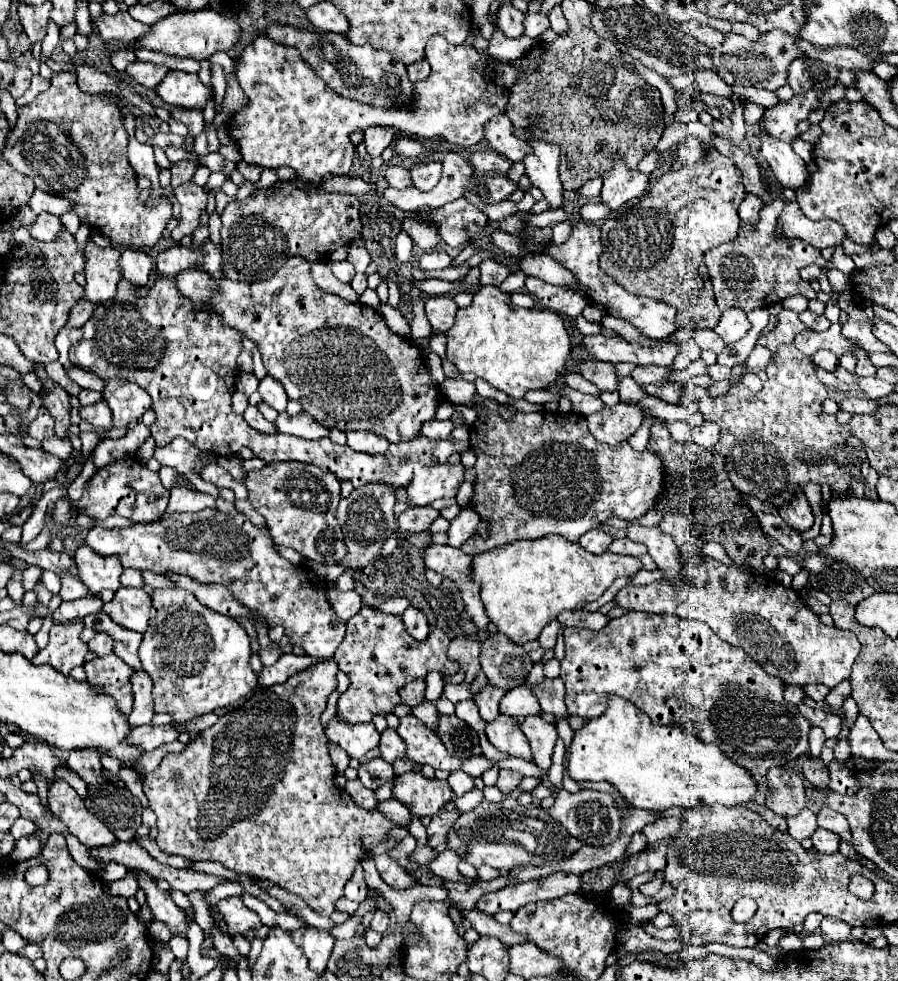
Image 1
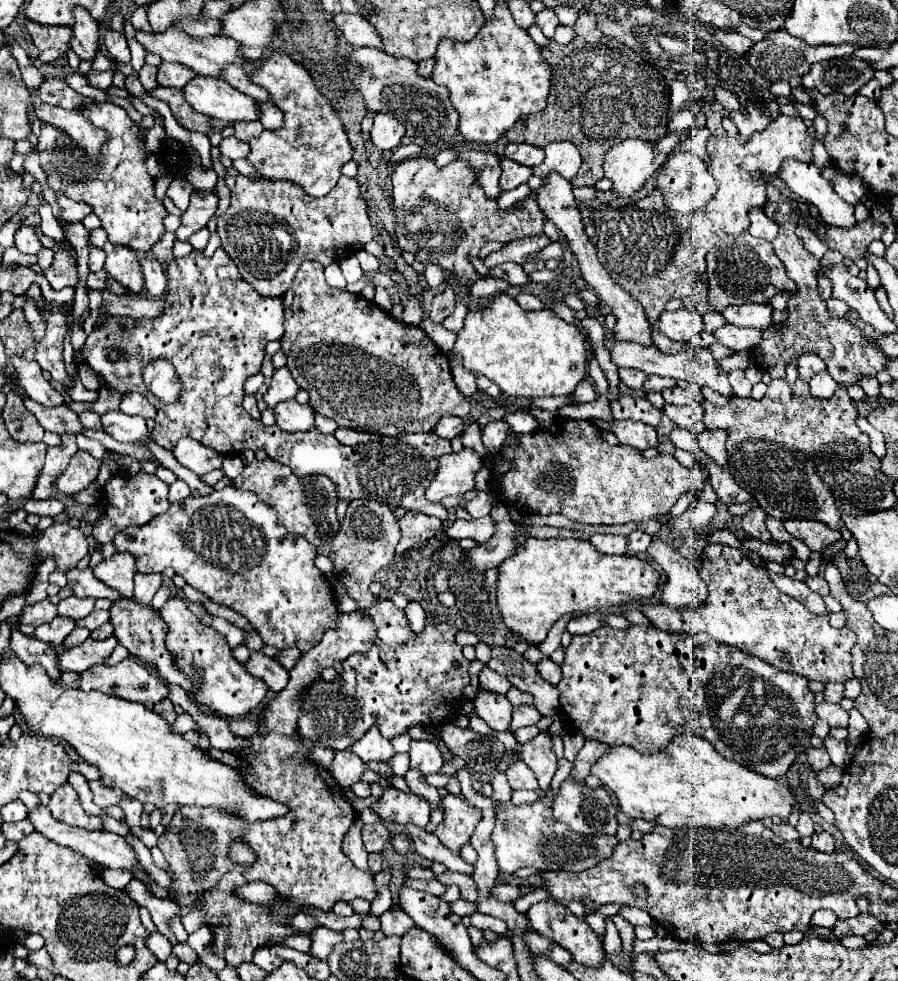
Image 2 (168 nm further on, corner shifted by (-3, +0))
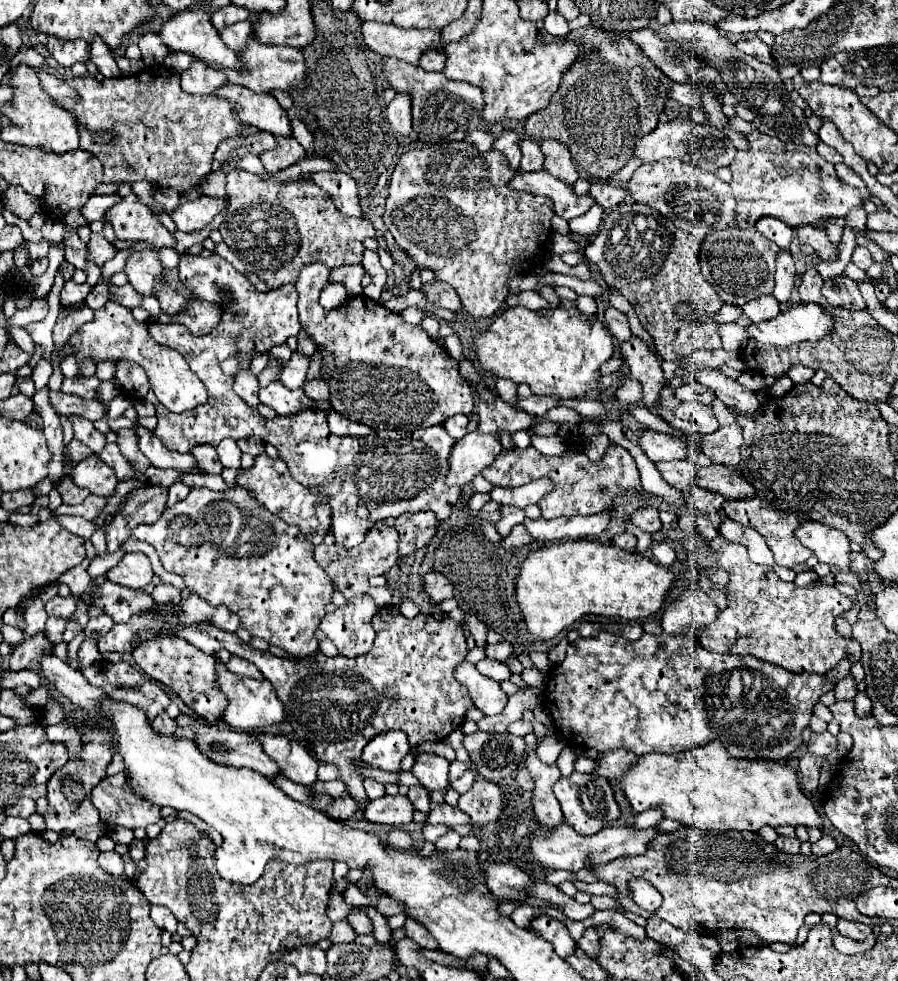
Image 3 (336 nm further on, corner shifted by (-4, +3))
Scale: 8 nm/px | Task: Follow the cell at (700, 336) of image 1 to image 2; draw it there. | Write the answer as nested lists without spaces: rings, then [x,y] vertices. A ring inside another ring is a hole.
[[[723,325],[717,331],[713,331],[713,337],[717,343],[721,343],[733,351],[745,351],[745,349],[753,349],[759,343],[761,331],[751,329],[751,327]]]

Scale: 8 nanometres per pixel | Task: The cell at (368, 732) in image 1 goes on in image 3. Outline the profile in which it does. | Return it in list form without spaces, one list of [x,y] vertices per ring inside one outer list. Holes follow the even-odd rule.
[[[382,732],[380,736],[366,744],[362,760],[370,768],[400,772],[400,762],[406,754],[410,754],[410,744],[404,732]]]

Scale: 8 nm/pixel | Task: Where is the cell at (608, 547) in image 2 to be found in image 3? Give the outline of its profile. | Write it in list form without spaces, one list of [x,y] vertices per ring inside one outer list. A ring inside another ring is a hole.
[[[624,532],[624,534],[620,534],[620,536],[614,536],[612,544],[618,546],[618,548],[622,548],[622,550],[634,550],[634,548],[636,548],[636,536]]]

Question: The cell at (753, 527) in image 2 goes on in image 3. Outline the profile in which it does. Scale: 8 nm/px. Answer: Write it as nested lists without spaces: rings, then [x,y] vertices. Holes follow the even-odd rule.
[[[758,496],[746,498],[746,500],[726,500],[726,502],[722,504],[722,508],[724,508],[724,512],[726,512],[726,516],[728,516],[730,520],[734,520],[734,522],[738,522],[738,524],[744,524],[744,526],[752,526],[754,530],[758,530],[758,532],[764,536],[764,540],[766,540],[768,548],[772,550],[774,560],[776,560],[778,566],[794,568],[794,566],[798,566],[798,564],[804,564],[804,562],[812,556],[812,552],[810,552],[808,548],[804,548],[804,546],[796,540],[796,536],[794,536],[794,530],[802,524],[802,520],[800,520],[794,512],[782,512],[782,510],[774,508],[768,500],[758,498]]]

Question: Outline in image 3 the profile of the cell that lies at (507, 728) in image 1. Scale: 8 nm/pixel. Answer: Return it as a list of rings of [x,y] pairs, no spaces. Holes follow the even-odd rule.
[[[462,662],[454,670],[454,678],[456,678],[456,682],[460,682],[460,684],[464,684],[468,688],[474,706],[480,708],[488,716],[500,714],[502,708],[508,702],[508,696],[504,694],[500,684],[486,678],[486,676],[482,676],[476,670],[476,666],[470,664],[470,662]]]

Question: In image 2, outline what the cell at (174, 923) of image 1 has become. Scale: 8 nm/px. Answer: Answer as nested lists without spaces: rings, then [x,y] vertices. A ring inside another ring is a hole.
[[[37,805],[35,811],[29,811],[27,819],[33,823],[35,831],[43,833],[47,839],[51,839],[51,841],[55,841],[55,843],[59,843],[63,847],[69,847],[69,849],[73,849],[77,853],[83,853],[85,857],[101,863],[107,869],[123,869],[123,871],[129,871],[133,877],[137,875],[137,867],[135,865],[139,865],[139,859],[137,859],[133,847],[125,841],[125,837],[109,833],[109,831],[87,831],[87,829],[81,829],[81,827],[65,825],[65,823],[57,821],[45,805]]]

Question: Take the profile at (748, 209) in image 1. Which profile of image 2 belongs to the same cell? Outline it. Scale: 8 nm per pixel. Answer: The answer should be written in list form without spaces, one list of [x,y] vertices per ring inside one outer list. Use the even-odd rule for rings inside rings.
[[[753,207],[749,211],[749,233],[753,237],[759,237],[759,239],[765,239],[765,241],[773,241],[779,233],[779,227],[775,223],[771,223],[771,219],[763,213],[763,209],[759,207]]]

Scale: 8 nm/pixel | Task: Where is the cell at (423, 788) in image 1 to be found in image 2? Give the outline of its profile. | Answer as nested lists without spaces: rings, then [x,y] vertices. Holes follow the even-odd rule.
[[[389,787],[379,799],[379,803],[371,807],[387,821],[395,821],[399,825],[415,823],[417,827],[425,827],[429,823],[429,813],[431,813],[429,801],[425,797],[415,795],[411,791],[405,793],[393,787]]]

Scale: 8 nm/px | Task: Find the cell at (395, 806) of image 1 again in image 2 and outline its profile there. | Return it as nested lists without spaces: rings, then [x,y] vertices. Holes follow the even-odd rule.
[[[409,823],[405,825],[405,833],[421,857],[429,861],[439,861],[449,871],[455,871],[455,873],[465,873],[465,875],[473,873],[473,865],[467,865],[459,855],[453,855],[447,847],[443,847],[443,843],[439,843],[439,839],[433,833],[427,833],[423,827]]]

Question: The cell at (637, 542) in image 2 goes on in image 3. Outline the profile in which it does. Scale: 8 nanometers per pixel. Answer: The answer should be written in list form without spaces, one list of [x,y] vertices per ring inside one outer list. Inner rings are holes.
[[[654,506],[638,508],[638,510],[632,514],[632,522],[634,522],[638,528],[642,528],[642,530],[646,530],[646,532],[650,532],[650,534],[654,534],[654,532],[658,532],[658,530],[662,528],[662,522],[660,522],[660,518],[658,518],[658,508],[654,508]]]

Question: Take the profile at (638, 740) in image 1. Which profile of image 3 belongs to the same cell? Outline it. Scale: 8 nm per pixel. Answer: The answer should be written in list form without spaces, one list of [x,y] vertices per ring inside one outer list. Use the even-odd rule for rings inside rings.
[[[714,740],[706,746],[696,746],[678,756],[666,754],[648,754],[638,758],[638,762],[628,770],[628,774],[620,780],[620,786],[630,800],[634,812],[642,812],[648,808],[662,808],[666,818],[678,820],[686,826],[696,826],[702,830],[738,830],[738,832],[758,832],[762,826],[778,828],[778,826],[806,826],[824,830],[822,816],[814,810],[812,800],[800,790],[798,776],[794,768],[784,762],[772,760],[738,760],[728,754],[720,740]]]

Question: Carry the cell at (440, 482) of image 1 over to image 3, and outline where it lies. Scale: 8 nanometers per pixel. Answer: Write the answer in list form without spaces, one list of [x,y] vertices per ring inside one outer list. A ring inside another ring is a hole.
[[[468,432],[458,440],[450,454],[450,472],[446,476],[448,486],[466,486],[476,474],[492,464],[502,446],[496,434]]]

